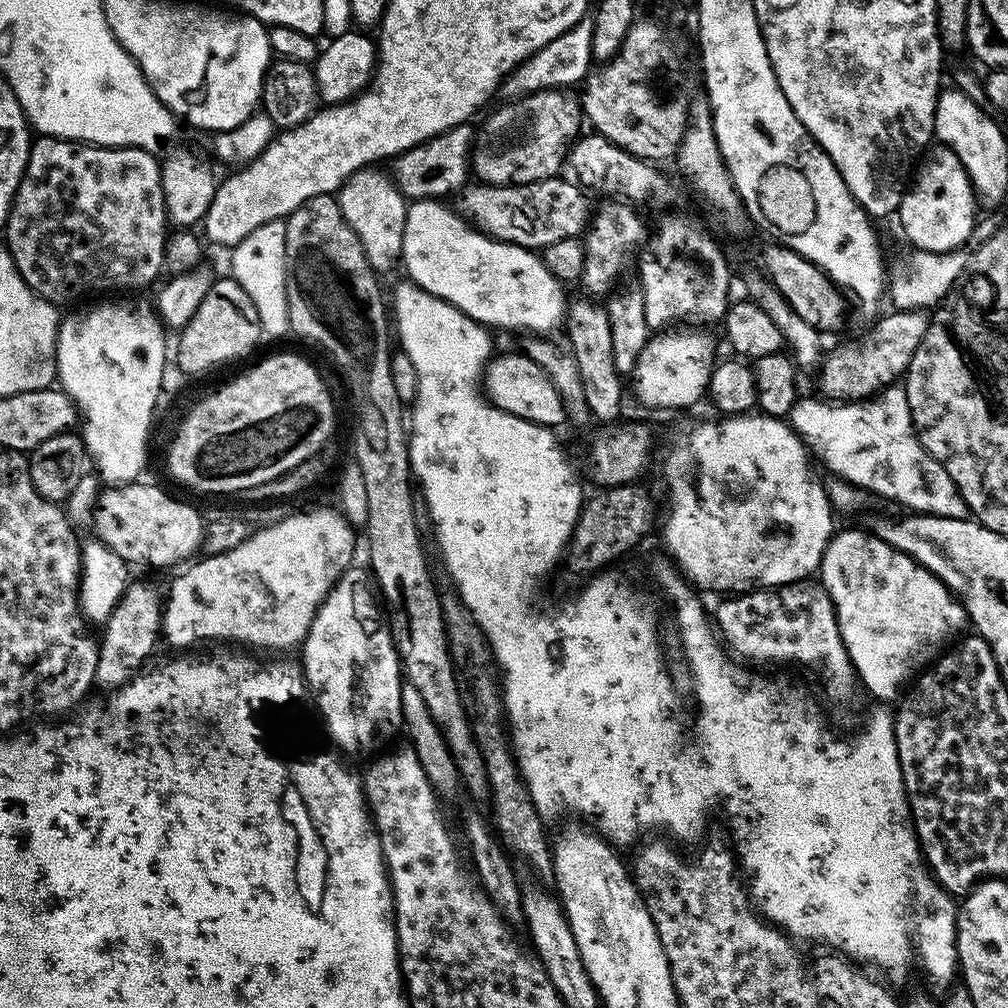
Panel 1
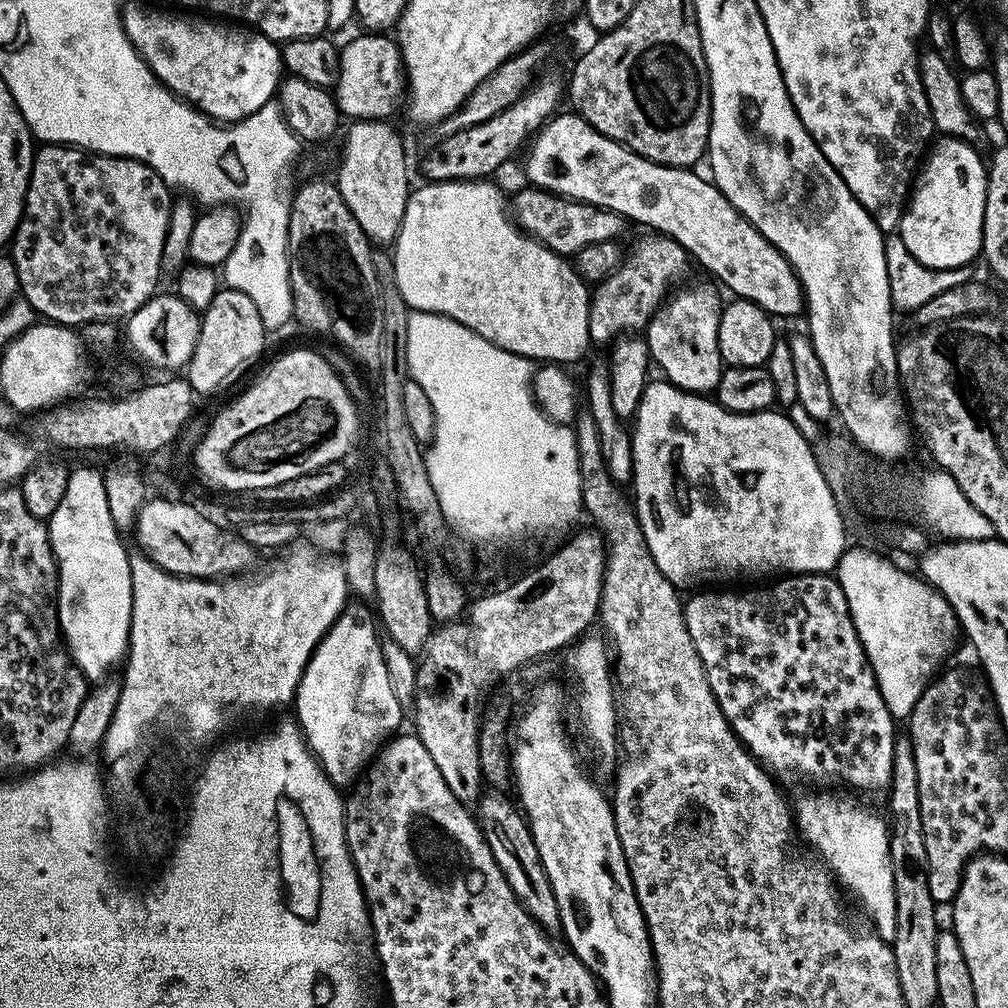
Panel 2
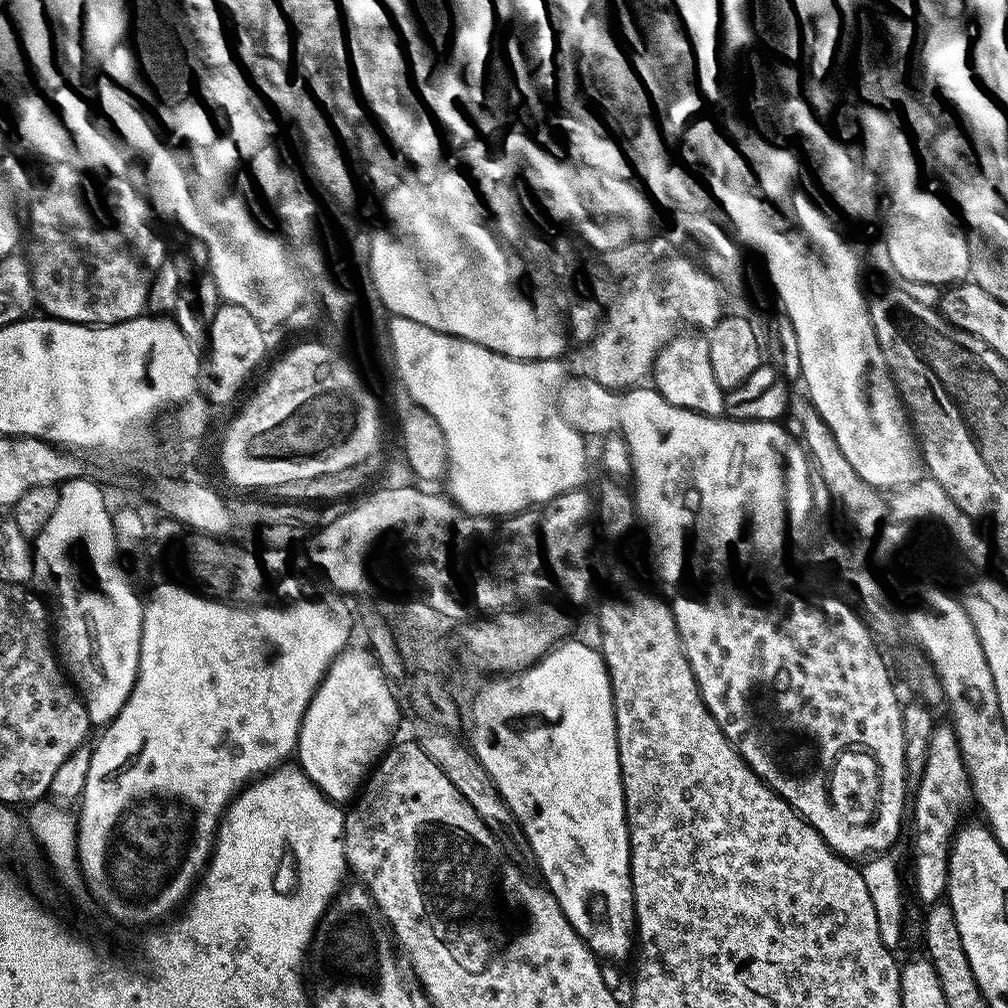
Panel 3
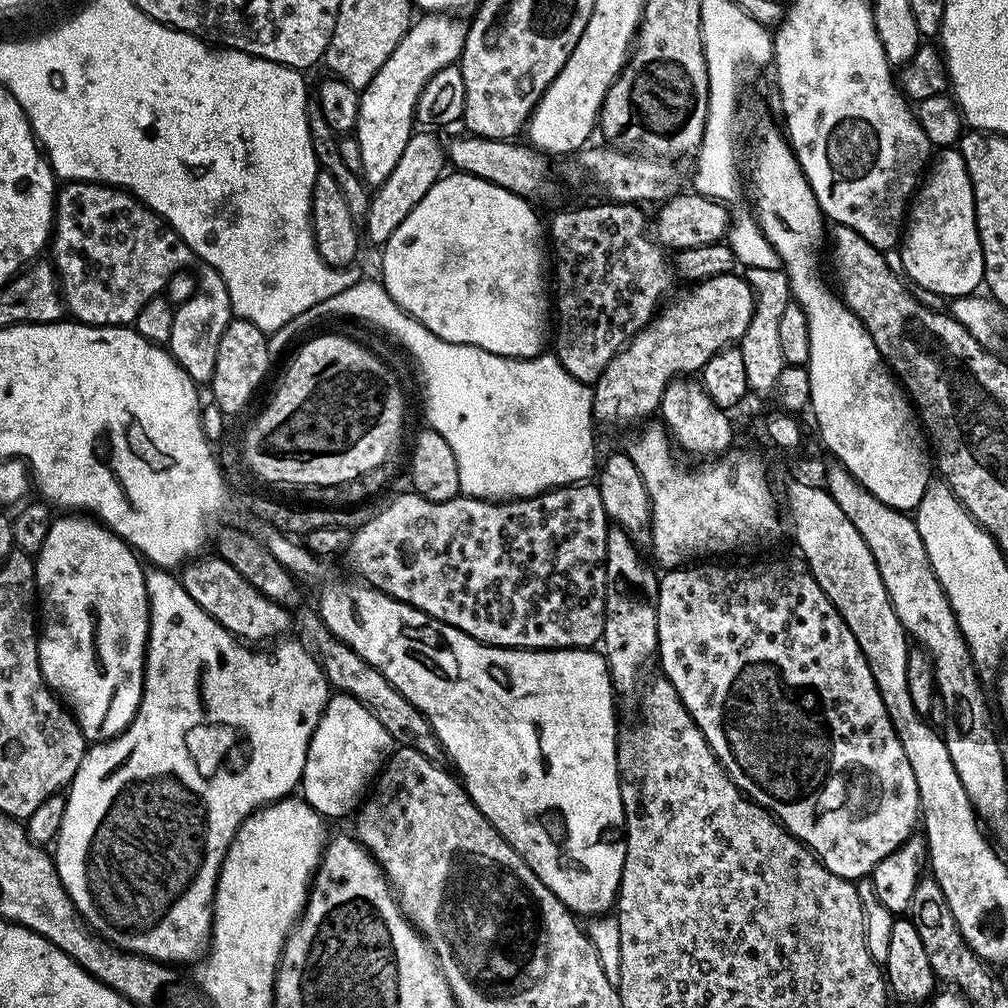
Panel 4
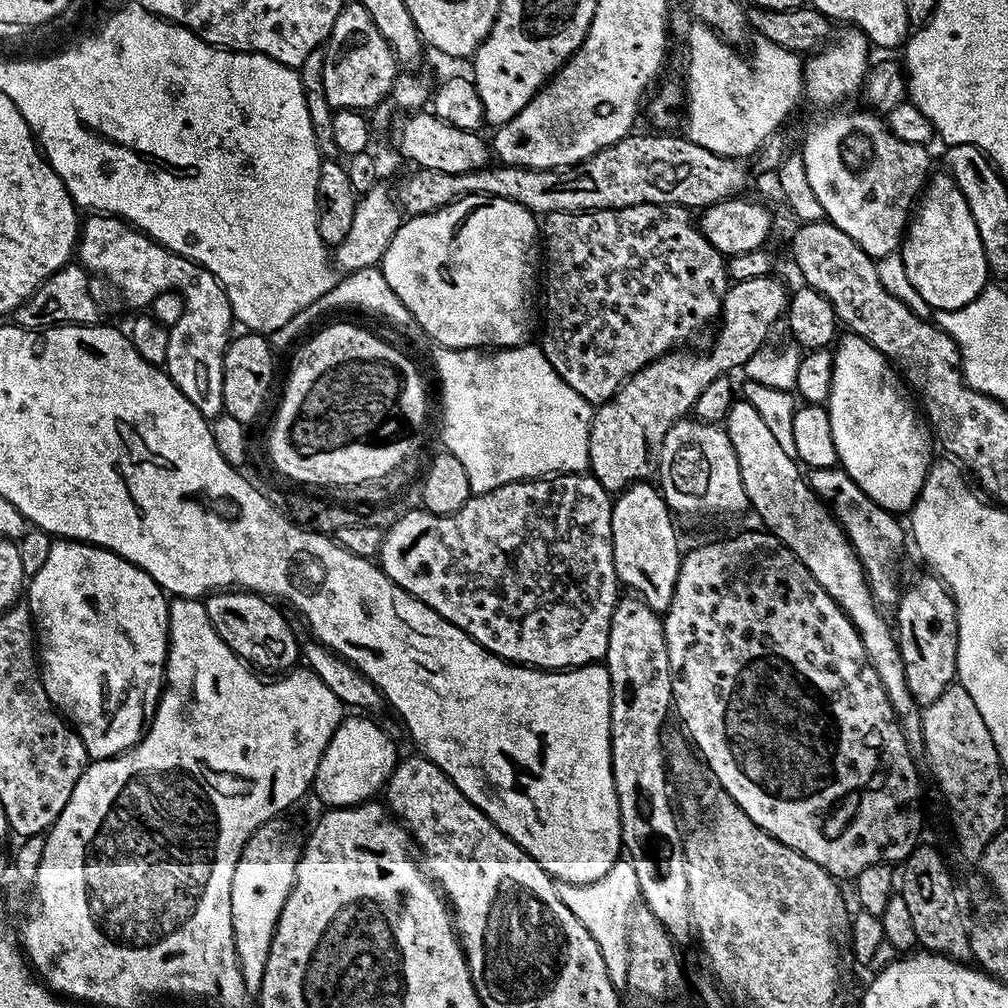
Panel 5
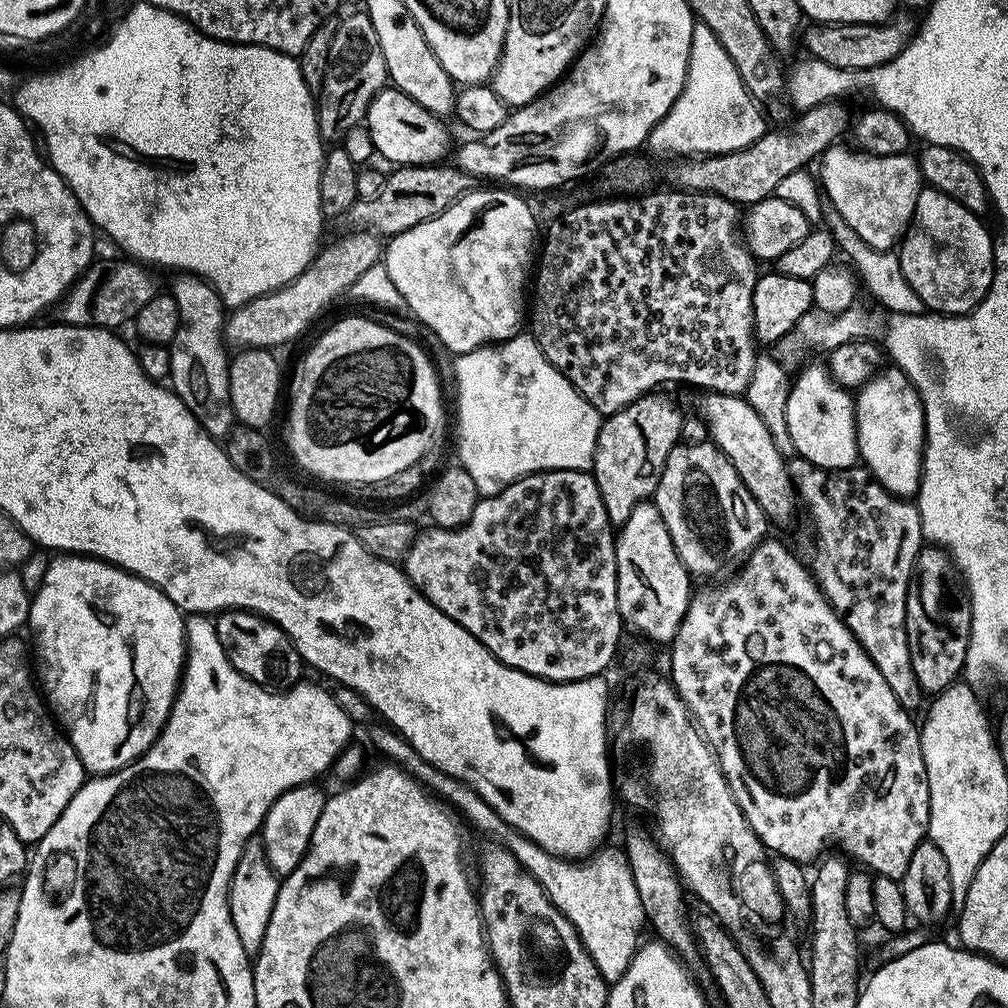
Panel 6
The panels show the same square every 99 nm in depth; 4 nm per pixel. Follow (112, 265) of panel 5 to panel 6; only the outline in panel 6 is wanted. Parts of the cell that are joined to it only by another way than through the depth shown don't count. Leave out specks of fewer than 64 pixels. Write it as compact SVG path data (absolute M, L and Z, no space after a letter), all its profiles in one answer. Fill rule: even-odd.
M181 273L177 277L170 287L170 293L178 302L180 313L186 314L181 315L178 334L174 334L170 345L170 387L178 398L182 398L190 414L194 414L206 435L224 438L237 423L230 402L230 356L226 354L226 342L221 334L226 319L224 303L212 285L200 277L191 273ZM197 310L204 312L205 316L197 316Z

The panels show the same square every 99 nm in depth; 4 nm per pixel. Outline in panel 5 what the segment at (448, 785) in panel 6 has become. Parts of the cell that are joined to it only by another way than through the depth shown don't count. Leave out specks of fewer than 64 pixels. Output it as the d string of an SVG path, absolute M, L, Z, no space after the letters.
M621 858L598 878L598 882L589 884L562 884L557 883L556 893L558 898L590 930L590 938L598 942L598 950L602 950L602 962L606 962L606 974L610 982L618 990L623 989L628 983L628 923L633 912L641 903L638 874L634 874L631 860Z

